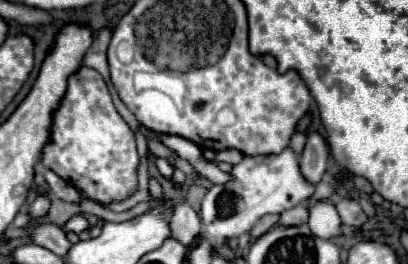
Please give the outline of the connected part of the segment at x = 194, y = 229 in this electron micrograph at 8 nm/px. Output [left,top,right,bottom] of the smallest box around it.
[172,198,200,246]

